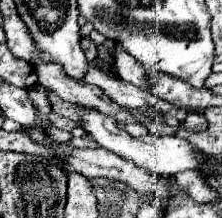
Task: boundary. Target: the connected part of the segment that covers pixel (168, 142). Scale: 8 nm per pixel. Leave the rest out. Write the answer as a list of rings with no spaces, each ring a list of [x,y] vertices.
[[[80,107],[80,115],[82,115],[82,121],[78,125],[84,131],[88,131],[100,147],[104,147],[104,149],[108,149],[108,151],[132,161],[136,167],[142,167],[142,169],[146,169],[152,175],[164,177],[164,175],[174,175],[174,173],[186,171],[186,169],[200,169],[200,161],[194,157],[196,149],[188,141],[184,141],[184,139],[180,139],[176,135],[154,135],[154,133],[148,133],[148,135],[136,139],[136,137],[130,137],[124,129],[118,129],[114,119],[102,115],[102,113],[94,111],[94,109]]]

